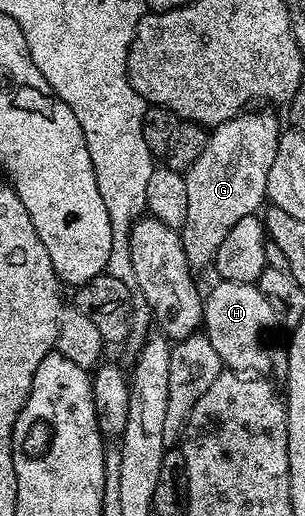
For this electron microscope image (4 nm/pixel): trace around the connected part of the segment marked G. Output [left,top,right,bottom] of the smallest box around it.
[179,112,283,271]

